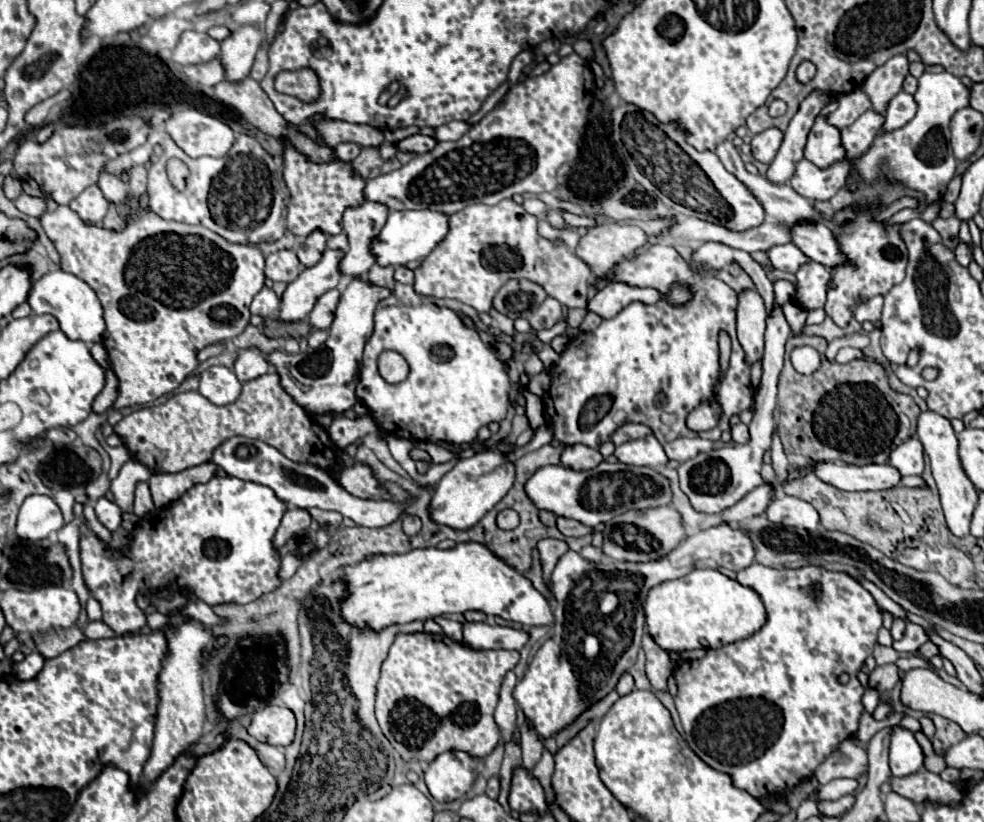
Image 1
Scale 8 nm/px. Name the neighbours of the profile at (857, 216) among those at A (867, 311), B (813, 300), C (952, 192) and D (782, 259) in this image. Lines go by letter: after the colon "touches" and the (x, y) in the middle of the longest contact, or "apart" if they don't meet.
A: touches (865, 301)
B: touches (826, 287)
C: apart
D: apart

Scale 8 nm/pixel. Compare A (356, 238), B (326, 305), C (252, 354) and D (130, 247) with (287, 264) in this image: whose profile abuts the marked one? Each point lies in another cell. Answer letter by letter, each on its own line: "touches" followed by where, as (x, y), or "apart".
A: apart
B: apart
C: apart
D: touches (264, 266)

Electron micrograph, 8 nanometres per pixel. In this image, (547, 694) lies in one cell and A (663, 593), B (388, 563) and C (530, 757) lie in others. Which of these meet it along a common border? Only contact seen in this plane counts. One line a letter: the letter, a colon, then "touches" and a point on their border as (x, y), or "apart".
A: touches (667, 581)
B: touches (553, 613)
C: touches (534, 730)

